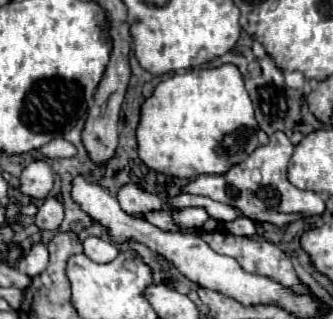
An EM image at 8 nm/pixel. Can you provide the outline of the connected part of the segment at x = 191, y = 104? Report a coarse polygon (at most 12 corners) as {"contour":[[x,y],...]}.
{"contour":[[236,65],[160,81],[138,155],[178,179],[228,173],[258,147]]}

